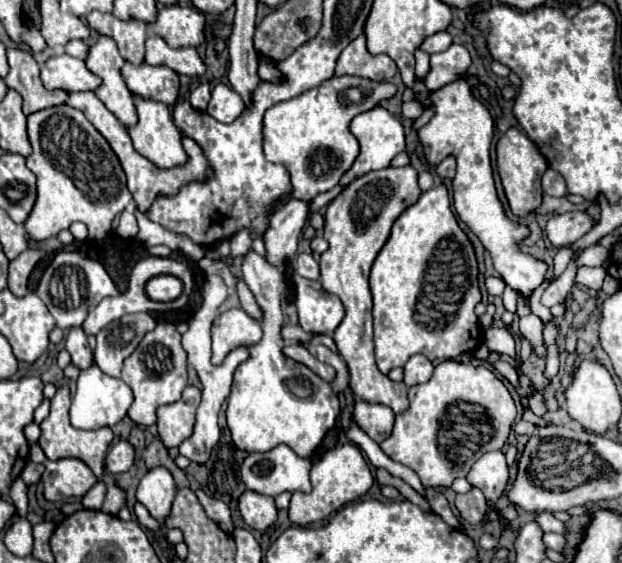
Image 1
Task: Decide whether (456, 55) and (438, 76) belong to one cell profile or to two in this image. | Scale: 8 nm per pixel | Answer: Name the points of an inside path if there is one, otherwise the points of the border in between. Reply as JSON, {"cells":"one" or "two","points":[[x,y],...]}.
{"cells":"one","points":[[453,67]]}

